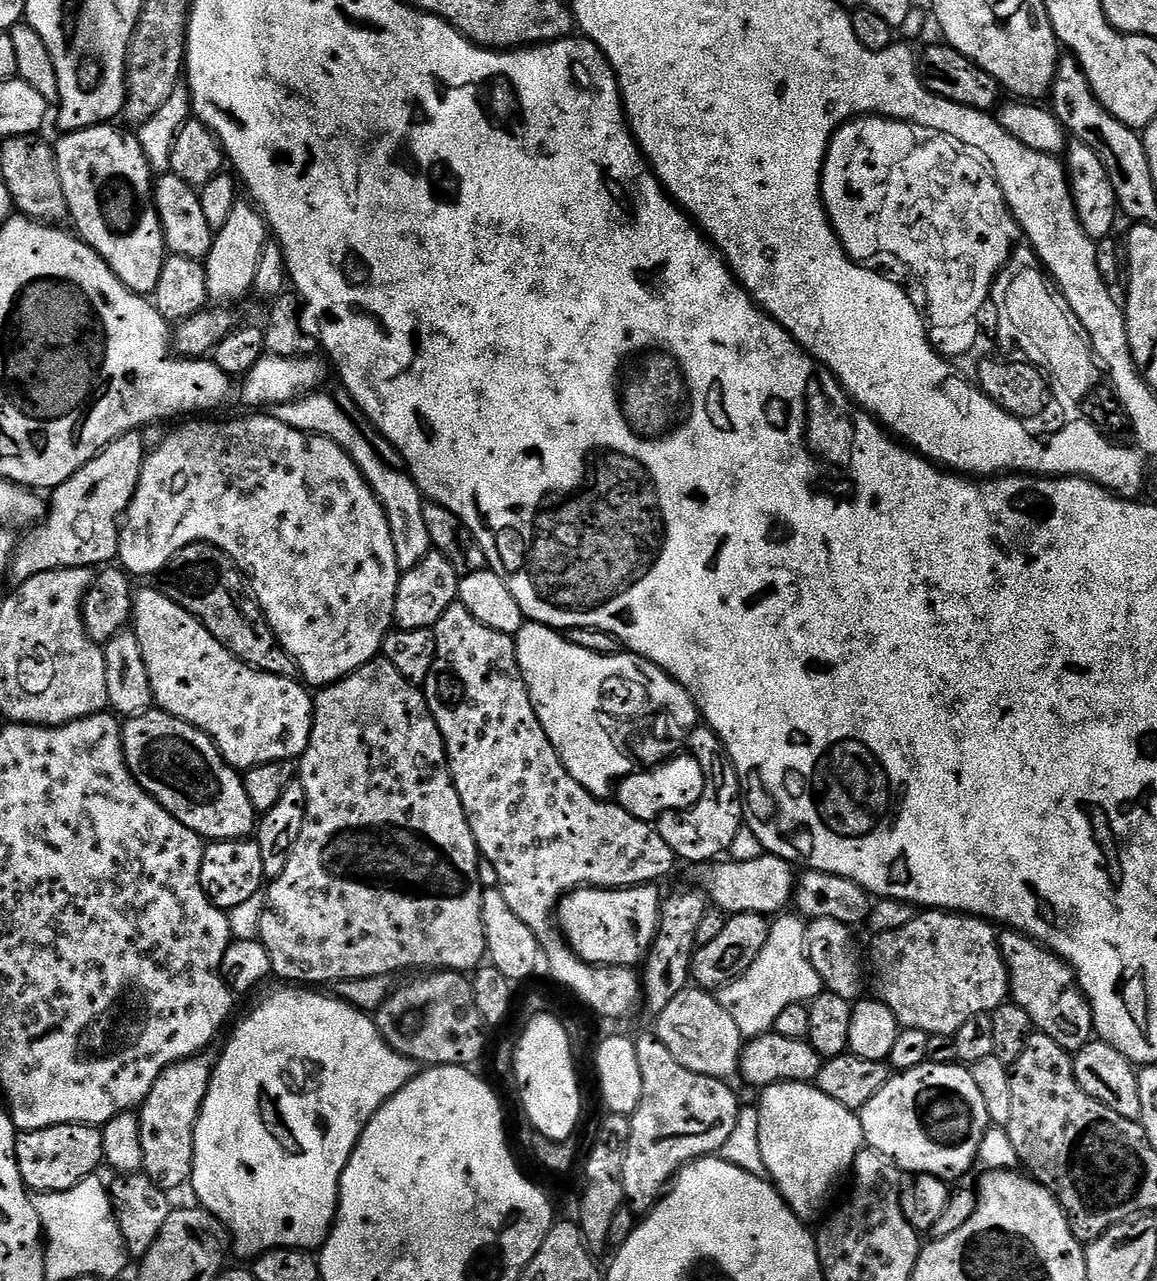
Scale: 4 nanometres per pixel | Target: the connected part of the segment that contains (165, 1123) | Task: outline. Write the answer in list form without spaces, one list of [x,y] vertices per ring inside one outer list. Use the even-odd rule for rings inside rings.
[[[208,1054],[191,1056],[172,1064],[154,1082],[148,1097],[138,1109],[142,1130],[144,1175],[149,1176],[159,1188],[173,1190],[192,1179],[194,1162],[194,1134],[208,1087],[212,1081],[213,1057]]]

